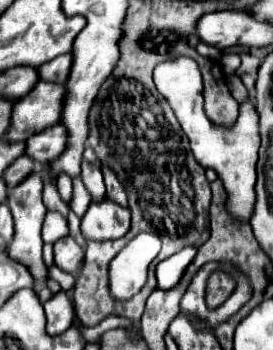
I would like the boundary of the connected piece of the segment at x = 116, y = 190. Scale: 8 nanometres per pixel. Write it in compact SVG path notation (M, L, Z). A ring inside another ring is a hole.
M102 164L102 176L104 176L104 184L106 184L106 196L108 196L108 198L114 198L114 202L118 202L120 206L128 206L128 204L126 204L124 186L122 186L120 180L116 178L114 170L110 170L106 164Z

